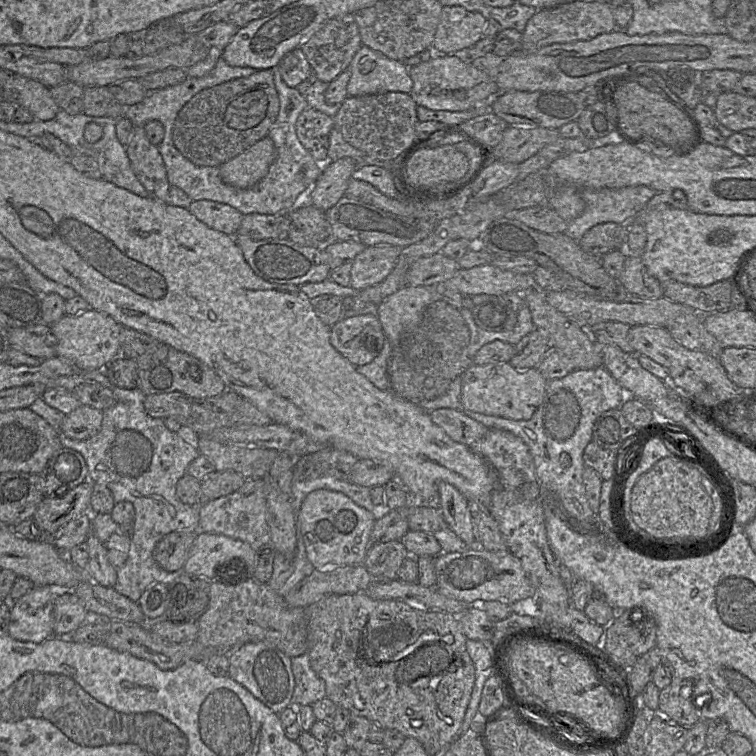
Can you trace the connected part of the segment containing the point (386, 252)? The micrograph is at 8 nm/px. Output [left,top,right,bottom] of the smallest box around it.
[350,245,401,291]

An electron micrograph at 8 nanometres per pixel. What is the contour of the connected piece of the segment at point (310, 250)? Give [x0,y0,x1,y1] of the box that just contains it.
[234,235,331,286]

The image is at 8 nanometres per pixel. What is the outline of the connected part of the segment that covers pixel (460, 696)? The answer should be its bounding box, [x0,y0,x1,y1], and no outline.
[304,592,475,755]

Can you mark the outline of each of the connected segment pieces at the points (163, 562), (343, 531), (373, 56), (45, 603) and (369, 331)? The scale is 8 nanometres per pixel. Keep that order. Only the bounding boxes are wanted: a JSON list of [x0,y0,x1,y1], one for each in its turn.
[[154,531,199,570],[296,489,375,570],[347,44,413,97],[8,586,57,643],[330,313,386,367]]

